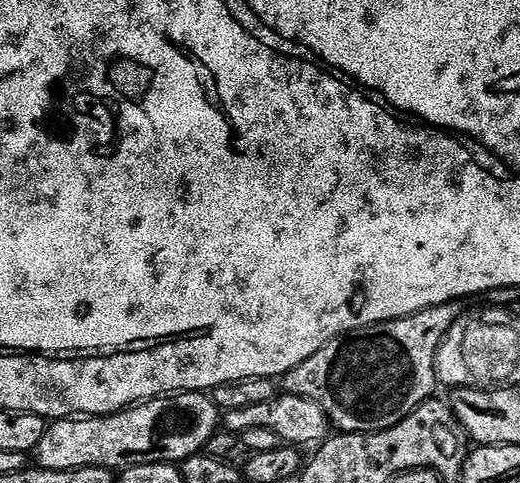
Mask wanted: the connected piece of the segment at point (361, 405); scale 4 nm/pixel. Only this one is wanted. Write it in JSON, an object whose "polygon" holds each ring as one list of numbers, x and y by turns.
{"polygon":[[454,304,433,306,427,310,421,310,415,314,409,314,406,318,397,318,396,320,388,320,387,322,377,322,371,326,364,326,361,330,351,330,347,333,340,334,338,337,333,338,328,344,324,344,324,348,320,348,312,356,308,356,308,360,296,364,296,368,292,368,287,374,281,375,281,389,285,391,285,393,304,396,308,400,320,404,320,408,324,408,324,412,330,417,331,427,337,428,341,433,375,434,381,430,392,428,396,424,400,424,400,420,404,420,412,412,416,412,416,408,420,408,420,404,429,402,435,397,434,389,439,389,440,386,438,373,436,372,436,356,438,355,440,344,448,332,448,328,452,328,452,324,459,316,460,310,459,307,456,307,457,305]]}

